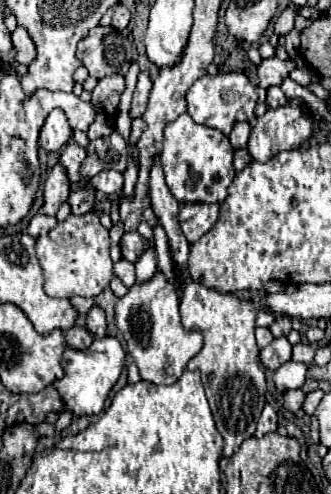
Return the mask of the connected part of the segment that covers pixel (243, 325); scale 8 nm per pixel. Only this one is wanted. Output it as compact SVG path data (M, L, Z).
M191 280L185 284L183 300L181 300L181 320L189 322L191 328L201 330L201 334L205 338L201 352L197 356L193 356L189 366L201 370L201 380L203 380L203 386L207 392L207 400L211 402L211 412L213 412L217 430L225 438L223 456L235 454L235 450L241 446L241 442L245 438L253 436L255 424L257 424L261 410L265 406L265 374L263 374L263 368L259 366L259 348L255 344L255 316L257 316L257 308L247 298L243 300L233 292L223 294L223 292L211 290L201 280L197 280L197 282Z

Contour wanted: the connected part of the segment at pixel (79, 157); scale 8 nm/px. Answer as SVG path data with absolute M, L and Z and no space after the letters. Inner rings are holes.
M69 142L63 152L61 152L61 164L69 170L69 178L71 180L79 180L79 182L87 182L85 178L79 176L79 168L81 168L81 162L85 160L85 148L81 148L77 142Z

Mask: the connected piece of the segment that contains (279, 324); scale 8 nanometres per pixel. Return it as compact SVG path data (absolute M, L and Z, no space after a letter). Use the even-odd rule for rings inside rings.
M277 316L275 322L271 324L271 332L273 332L275 338L287 336L291 332L291 320L289 320L289 316Z

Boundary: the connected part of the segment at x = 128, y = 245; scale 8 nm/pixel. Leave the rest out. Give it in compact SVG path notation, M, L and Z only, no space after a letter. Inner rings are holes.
M137 232L123 234L123 238L121 238L121 256L125 260L135 262L139 258L139 254L143 252L143 248L145 248L145 242Z

